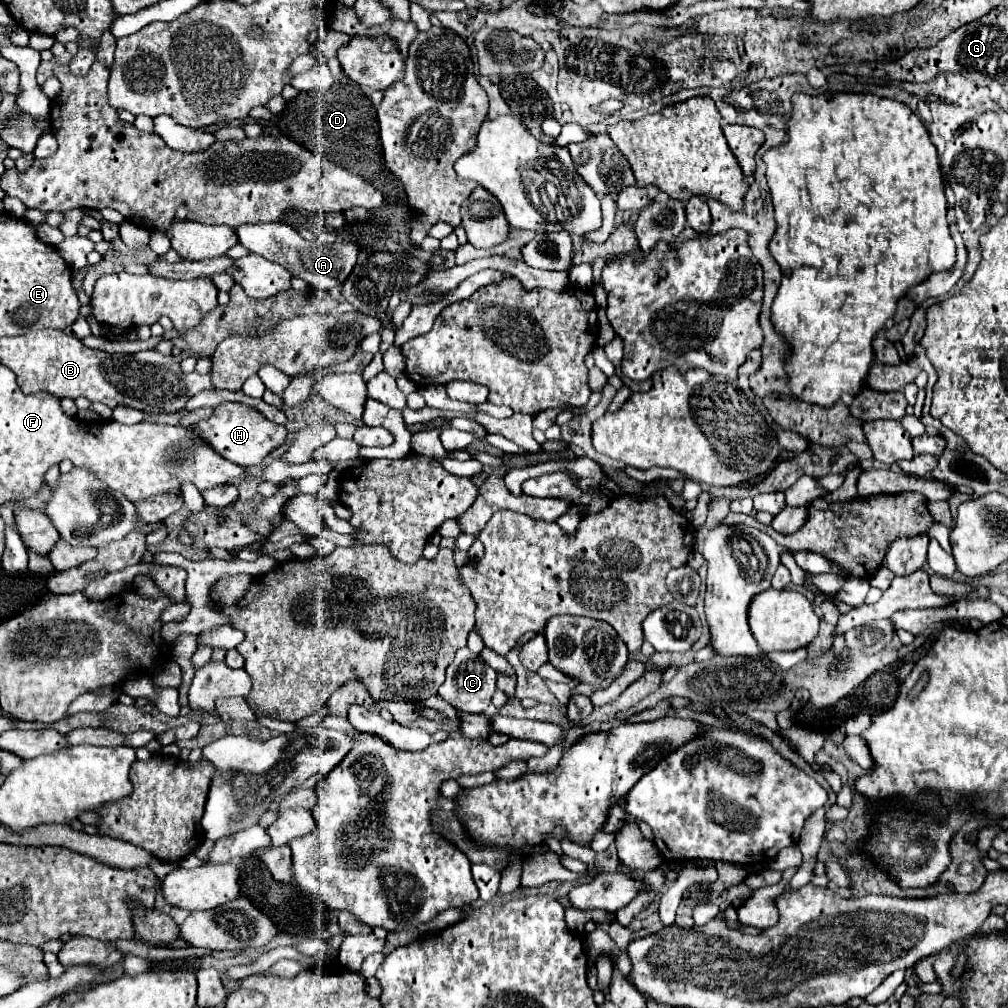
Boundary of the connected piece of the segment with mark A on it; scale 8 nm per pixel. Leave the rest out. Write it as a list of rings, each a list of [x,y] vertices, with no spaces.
[[[281,223],[241,225],[235,229],[235,233],[239,237],[239,243],[247,251],[263,255],[265,259],[283,265],[293,277],[301,277],[321,291],[337,289],[355,267],[355,261],[363,249],[361,245],[355,245],[355,241],[337,241],[333,245],[319,243],[319,241],[305,241],[293,227],[281,225]]]

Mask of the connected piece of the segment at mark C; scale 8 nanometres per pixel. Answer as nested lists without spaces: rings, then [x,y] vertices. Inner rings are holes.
[[[467,647],[455,653],[447,669],[447,679],[439,687],[439,695],[455,709],[467,713],[483,713],[497,689],[497,673]]]

